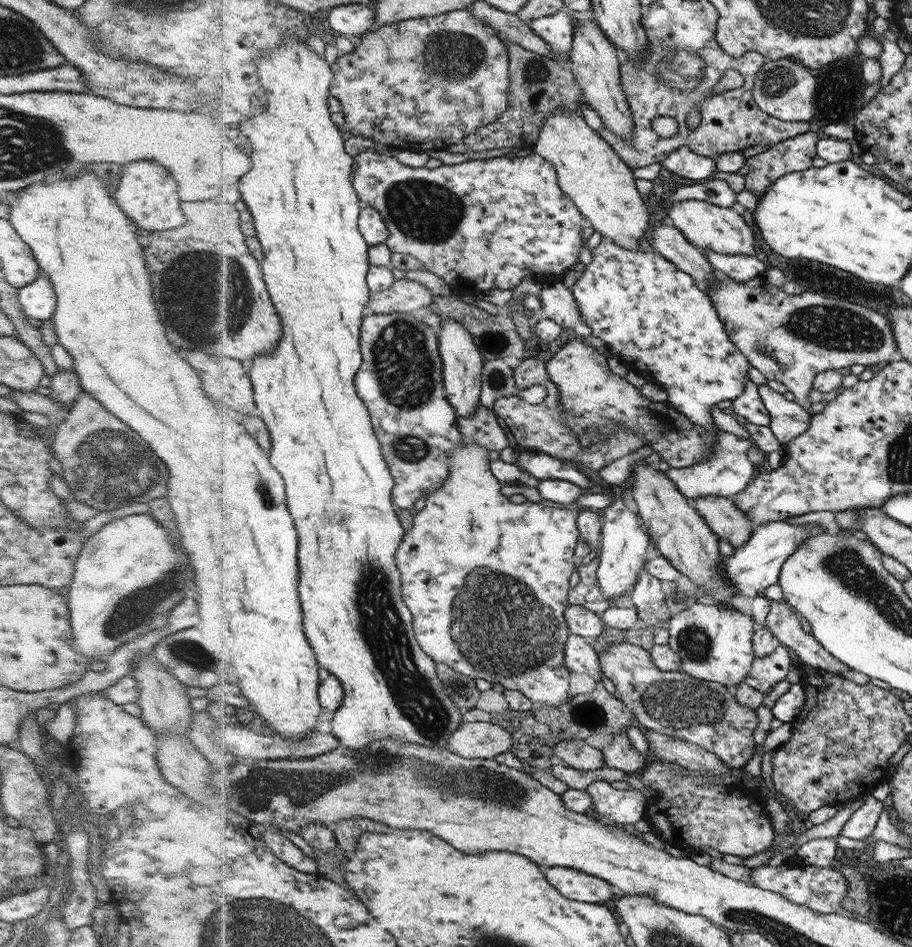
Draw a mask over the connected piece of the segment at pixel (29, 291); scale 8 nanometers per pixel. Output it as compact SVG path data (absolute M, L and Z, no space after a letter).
M39 268L38 276L26 286L17 289L23 313L34 323L51 319L56 310L56 293L49 276Z

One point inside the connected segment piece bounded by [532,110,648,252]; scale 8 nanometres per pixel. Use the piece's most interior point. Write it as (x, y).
(589, 171)

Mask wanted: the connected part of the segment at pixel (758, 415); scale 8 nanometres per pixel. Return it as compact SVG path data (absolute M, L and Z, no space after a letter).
M746 378L744 393L732 401L730 412L739 420L769 426L771 416L758 393L758 386Z

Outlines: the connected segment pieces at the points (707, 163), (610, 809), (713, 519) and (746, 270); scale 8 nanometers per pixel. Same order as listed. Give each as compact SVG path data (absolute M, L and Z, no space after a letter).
M681 146L669 158L661 162L661 166L680 177L690 180L708 180L712 172L716 172L714 159L696 155L688 146Z
M599 780L590 784L587 787L587 791L592 797L594 812L598 812L599 818L605 818L605 820L610 820L616 825L624 826L633 825L645 816L648 801L638 789L633 792L621 792L614 788L611 783Z
M700 497L691 501L702 518L719 538L727 540L735 549L749 541L754 532L747 515L734 506L728 497Z
M705 250L704 254L719 275L729 276L736 282L751 281L766 269L766 264L746 254L716 254L712 250Z

